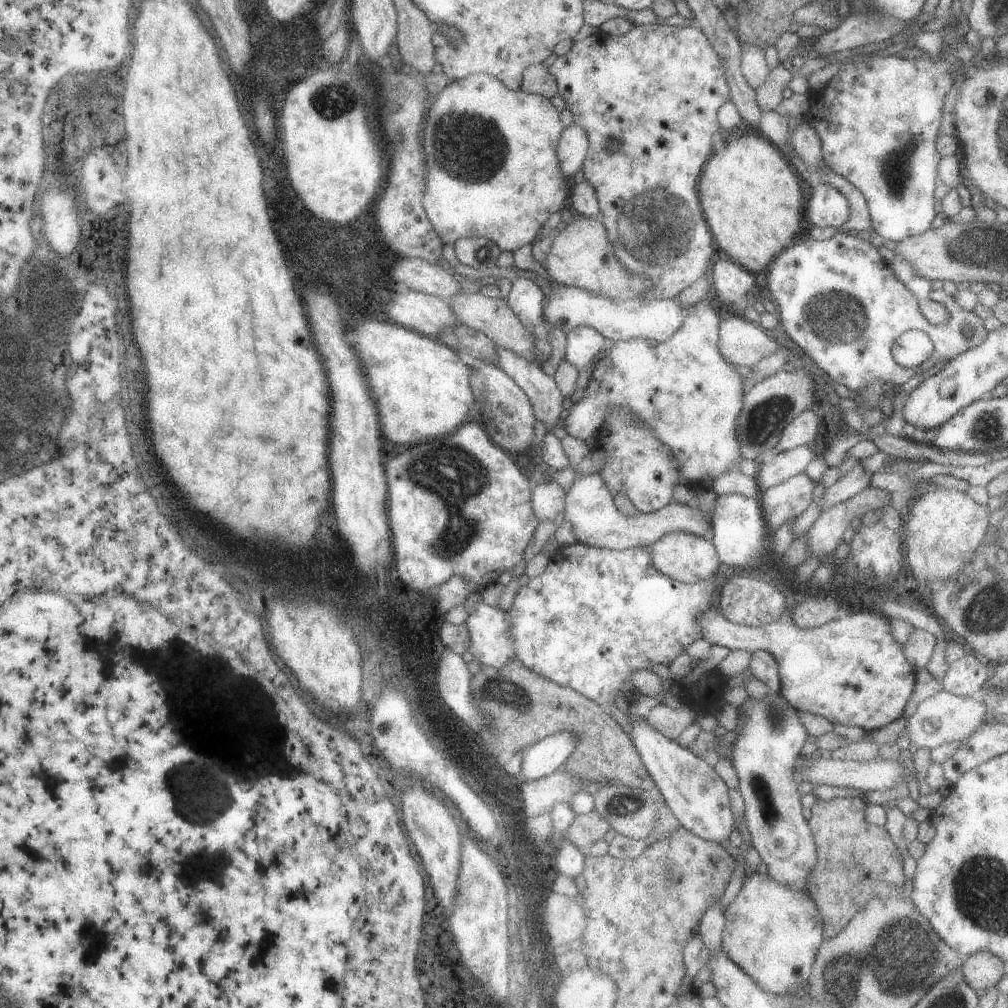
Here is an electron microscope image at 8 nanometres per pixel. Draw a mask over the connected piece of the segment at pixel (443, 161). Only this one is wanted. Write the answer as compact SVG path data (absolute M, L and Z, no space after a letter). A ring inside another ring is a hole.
M486 73L469 74L448 84L441 92L434 93L434 95L434 101L432 101L427 111L428 116L423 126L423 152L427 168L425 172L423 207L433 229L444 243L455 243L462 237L484 237L494 242L501 251L512 253L525 244L531 244L536 238L536 234L539 234L545 226L550 214L558 212L558 210L561 211L567 205L568 196L573 187L573 183L566 180L565 176L562 176L560 164L558 164L558 158L556 158L556 142L558 142L563 130L558 110L548 98L542 98L542 96L530 94L529 92L524 92L524 90L510 90L497 78Z

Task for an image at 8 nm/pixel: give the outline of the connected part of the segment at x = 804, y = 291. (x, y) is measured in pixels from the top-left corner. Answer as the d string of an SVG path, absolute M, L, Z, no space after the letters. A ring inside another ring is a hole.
M836 233L824 241L806 237L800 241L796 240L784 249L765 271L768 292L776 305L784 332L804 351L804 354L814 360L818 368L830 376L833 382L844 384L850 391L878 380L887 385L902 386L916 374L931 373L946 367L958 354L978 346L988 336L984 320L974 312L960 307L954 298L942 289L930 290L930 300L942 304L948 310L948 319L942 320L939 324L928 322L918 308L918 300L894 276L892 268L878 251L870 240L863 240L850 233ZM964 328L970 328L968 338L964 338ZM912 330L928 334L933 344L932 352L922 364L904 368L894 362L892 346L904 332Z

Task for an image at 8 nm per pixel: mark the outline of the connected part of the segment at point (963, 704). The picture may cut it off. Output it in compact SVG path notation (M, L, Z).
M942 690L918 704L914 714L907 718L905 735L918 749L932 750L942 744L966 739L984 723L984 716L986 716L986 704L981 697L954 696Z

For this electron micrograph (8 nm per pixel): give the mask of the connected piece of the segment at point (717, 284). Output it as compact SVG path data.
M722 254L715 257L711 269L712 291L722 304L750 302L750 288L756 286L753 272Z

